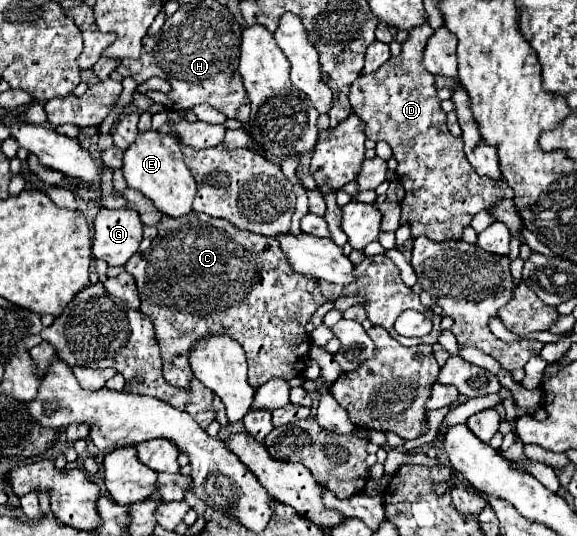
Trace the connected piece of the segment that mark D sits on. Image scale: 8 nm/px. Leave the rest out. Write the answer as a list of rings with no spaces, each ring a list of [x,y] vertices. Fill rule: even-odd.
[[[427,22],[411,30],[397,58],[391,58],[377,72],[363,74],[353,82],[349,100],[351,100],[353,112],[365,124],[365,136],[375,142],[385,140],[393,150],[393,158],[397,160],[397,176],[399,176],[401,186],[405,188],[405,198],[401,202],[401,208],[403,208],[401,224],[411,226],[413,240],[419,236],[427,236],[431,240],[443,242],[443,240],[461,240],[463,230],[471,224],[477,212],[495,208],[499,200],[513,198],[515,192],[507,186],[505,180],[495,182],[491,178],[479,178],[479,174],[471,170],[471,164],[467,162],[463,154],[463,138],[455,138],[447,130],[447,114],[443,112],[441,100],[437,98],[435,76],[427,72],[425,66],[421,64],[425,44],[431,34],[433,34],[433,28]]]

